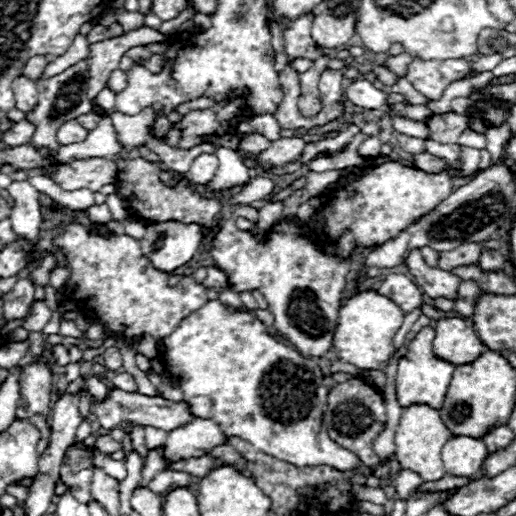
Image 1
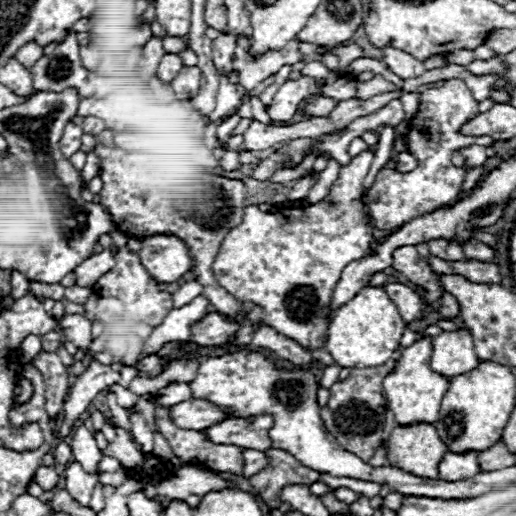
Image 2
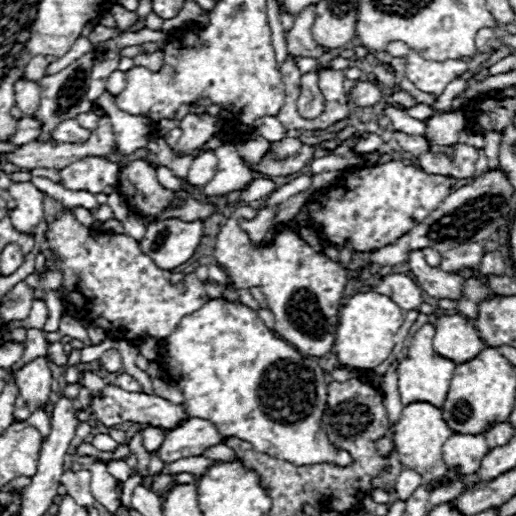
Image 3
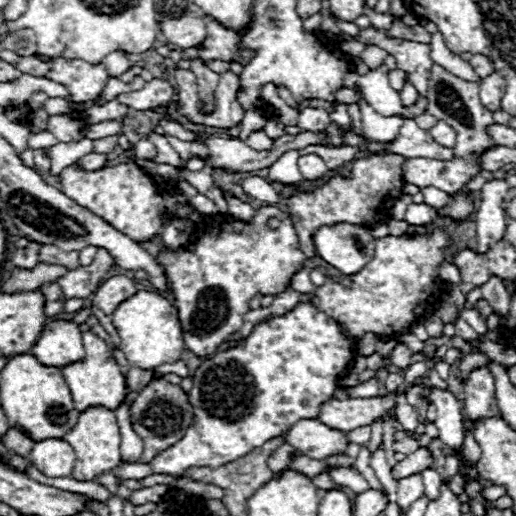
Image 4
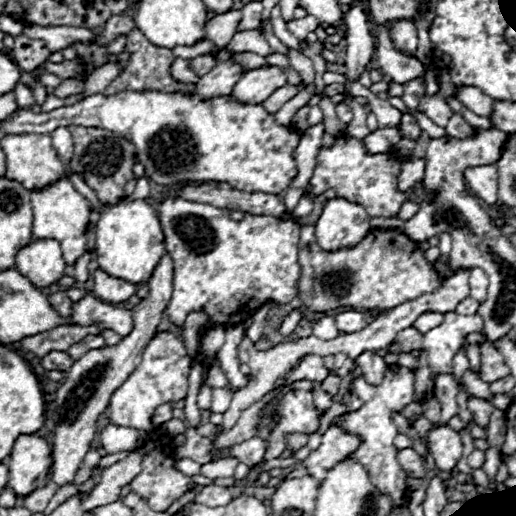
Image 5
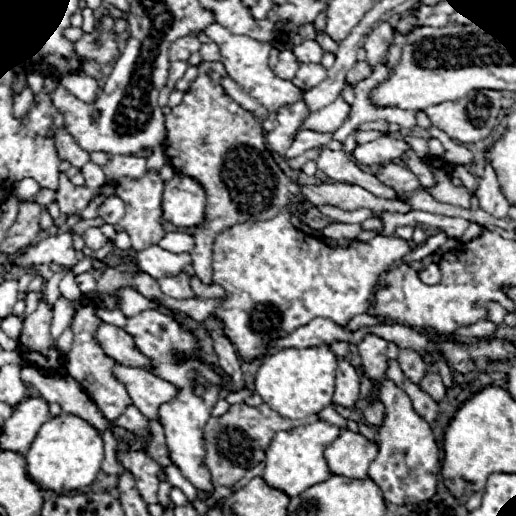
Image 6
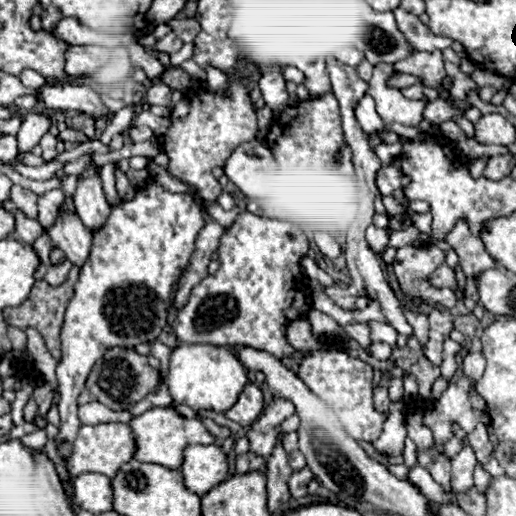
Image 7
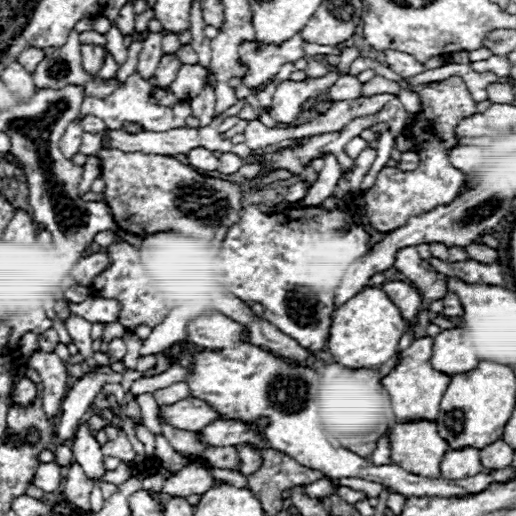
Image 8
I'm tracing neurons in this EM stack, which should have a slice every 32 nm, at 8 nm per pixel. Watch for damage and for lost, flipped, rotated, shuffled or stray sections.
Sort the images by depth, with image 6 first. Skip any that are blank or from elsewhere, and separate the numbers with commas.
6, 2, 8, 5, 7, 4, 1, 3

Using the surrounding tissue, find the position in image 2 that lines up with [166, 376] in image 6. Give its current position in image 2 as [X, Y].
[259, 407]

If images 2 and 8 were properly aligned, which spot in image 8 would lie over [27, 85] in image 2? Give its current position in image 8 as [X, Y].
[27, 85]

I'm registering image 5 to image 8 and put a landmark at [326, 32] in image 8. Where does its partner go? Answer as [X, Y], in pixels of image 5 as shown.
[296, 491]

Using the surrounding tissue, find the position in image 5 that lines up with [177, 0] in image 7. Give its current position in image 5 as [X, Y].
[484, 107]

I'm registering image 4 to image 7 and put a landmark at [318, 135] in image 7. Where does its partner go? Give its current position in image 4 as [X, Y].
[368, 178]

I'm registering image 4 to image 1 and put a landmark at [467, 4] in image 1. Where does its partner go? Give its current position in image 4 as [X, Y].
[48, 4]

